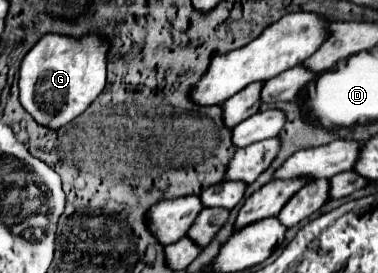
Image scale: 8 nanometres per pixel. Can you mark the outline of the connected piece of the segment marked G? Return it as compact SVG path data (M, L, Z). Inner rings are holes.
M46 34L24 56L20 66L20 104L40 124L60 130L82 114L106 84L106 52L108 44L98 34L82 40Z

